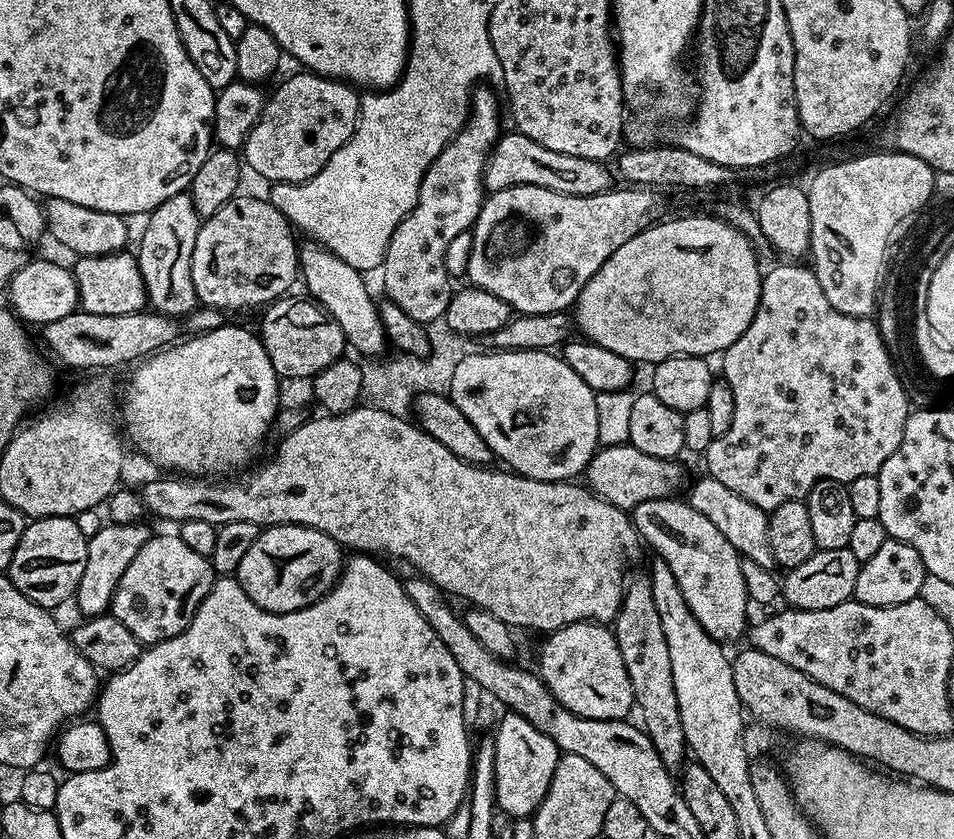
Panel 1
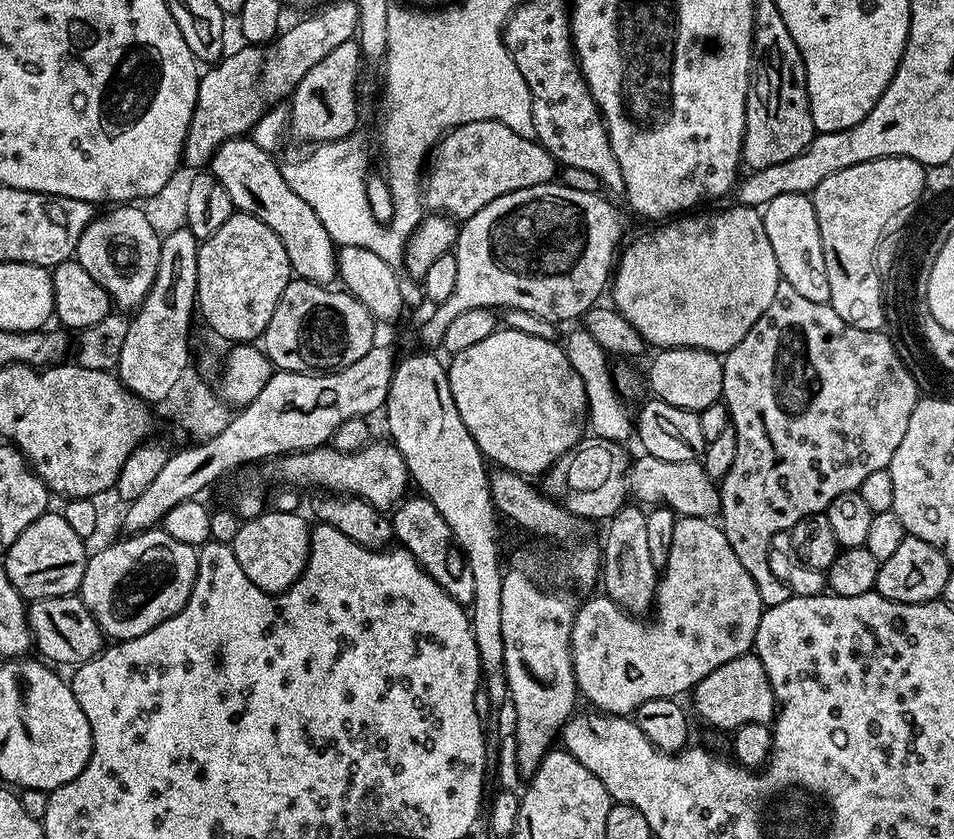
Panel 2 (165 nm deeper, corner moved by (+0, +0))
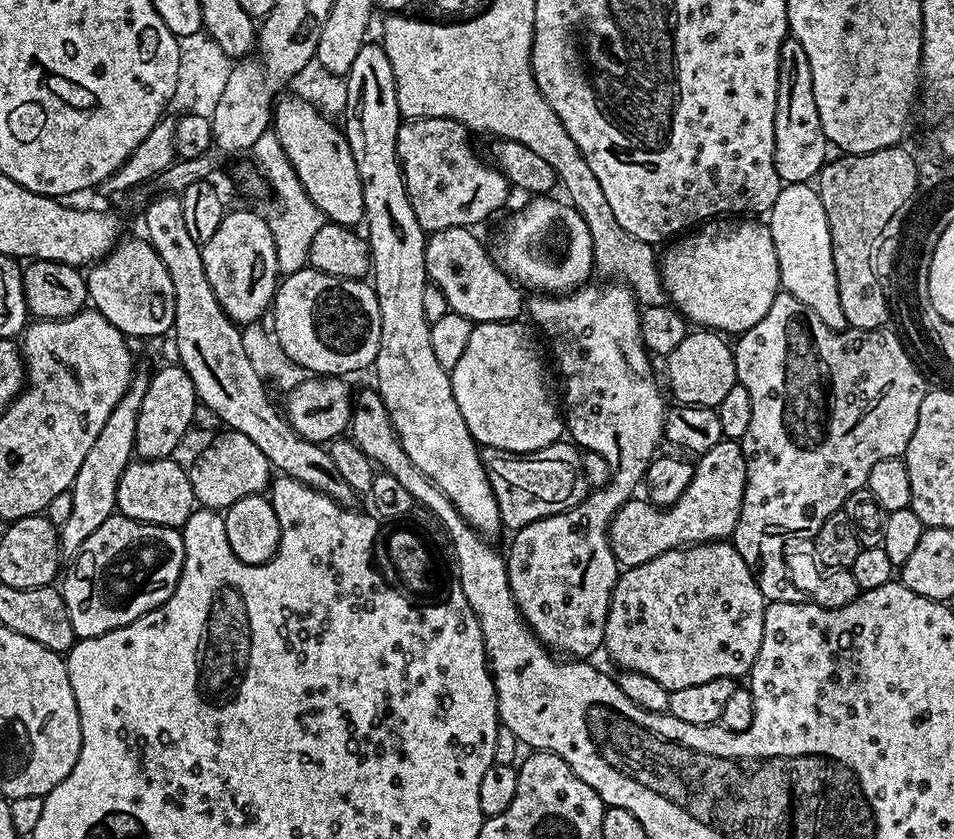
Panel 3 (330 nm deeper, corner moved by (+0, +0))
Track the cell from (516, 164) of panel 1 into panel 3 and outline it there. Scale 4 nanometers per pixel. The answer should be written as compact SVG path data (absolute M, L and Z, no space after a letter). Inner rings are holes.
M441 116L408 118L398 130L400 169L410 206L414 206L414 218L426 234L477 226L508 200L508 179L476 153L467 131L465 125Z

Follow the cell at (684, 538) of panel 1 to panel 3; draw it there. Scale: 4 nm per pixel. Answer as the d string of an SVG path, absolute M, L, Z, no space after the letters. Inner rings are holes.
M712 540L708 544L690 544L686 548L675 548L658 554L658 558L650 558L650 562L642 562L642 566L634 566L621 571L619 578L616 579L610 610L606 618L603 651L608 652L609 658L617 664L617 669L646 674L646 678L654 678L654 682L662 682L662 686L666 686L669 692L682 690L686 686L698 686L701 682L710 682L710 678L747 677L751 673L752 664L758 658L758 650L762 646L765 607L764 595L762 590L758 590L758 582L754 582L754 574L750 574L750 566L742 562L742 554L738 554L738 550L731 542Z

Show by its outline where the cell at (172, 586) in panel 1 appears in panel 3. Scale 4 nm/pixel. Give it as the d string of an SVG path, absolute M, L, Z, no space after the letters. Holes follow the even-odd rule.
M114 514L106 518L106 522L102 522L102 526L98 526L90 538L86 538L86 542L82 542L71 564L72 569L69 570L68 577L66 572L64 584L62 583L70 626L74 626L74 634L78 638L101 636L134 622L134 618L142 618L142 614L150 610L161 608L170 594L174 594L184 565L184 538L181 529L143 524L129 516Z

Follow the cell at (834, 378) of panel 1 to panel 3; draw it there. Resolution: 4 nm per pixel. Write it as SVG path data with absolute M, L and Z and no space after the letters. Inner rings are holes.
M781 291L774 298L770 310L750 330L739 333L734 344L736 358L736 379L742 386L746 386L750 394L750 426L746 429L742 441L744 449L744 461L746 462L746 490L742 494L742 510L738 514L738 522L734 526L730 542L742 554L742 562L750 566L750 574L754 574L754 582L758 582L758 590L762 590L765 601L777 604L778 602L790 602L791 604L809 603L809 598L794 582L790 582L786 562L784 561L784 548L790 540L812 540L816 532L830 518L830 514L841 511L850 494L854 490L865 487L870 478L870 470L882 458L903 457L906 446L910 446L910 438L914 435L914 426L918 426L918 409L922 406L922 398L926 391L926 377L906 354L899 336L892 330L878 328L854 328L849 327L843 332L835 332L810 306L798 302L789 292Z

